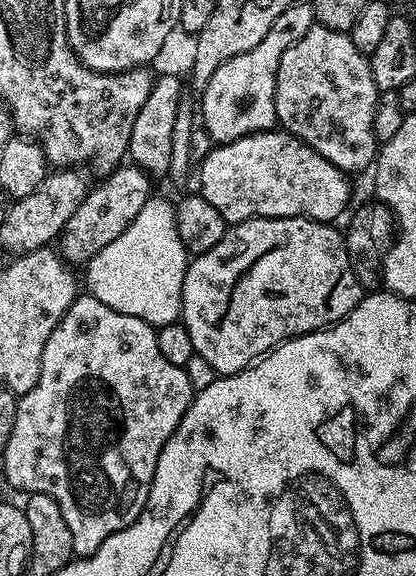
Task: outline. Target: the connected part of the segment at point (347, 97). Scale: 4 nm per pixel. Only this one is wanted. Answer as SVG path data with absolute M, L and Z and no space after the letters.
M314 24L284 55L276 75L276 115L285 132L311 145L328 163L347 175L375 164L380 142L374 134L379 87L372 79L370 58L352 43L349 33Z

